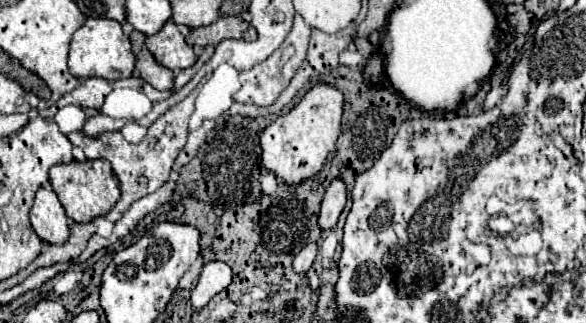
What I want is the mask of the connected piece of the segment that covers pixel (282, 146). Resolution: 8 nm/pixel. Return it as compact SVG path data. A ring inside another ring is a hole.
M325 81L315 83L291 111L279 115L269 127L263 129L261 163L269 171L273 171L277 179L291 185L313 177L315 173L321 171L329 151L333 151L335 147L335 141L341 133L341 115L343 93Z

